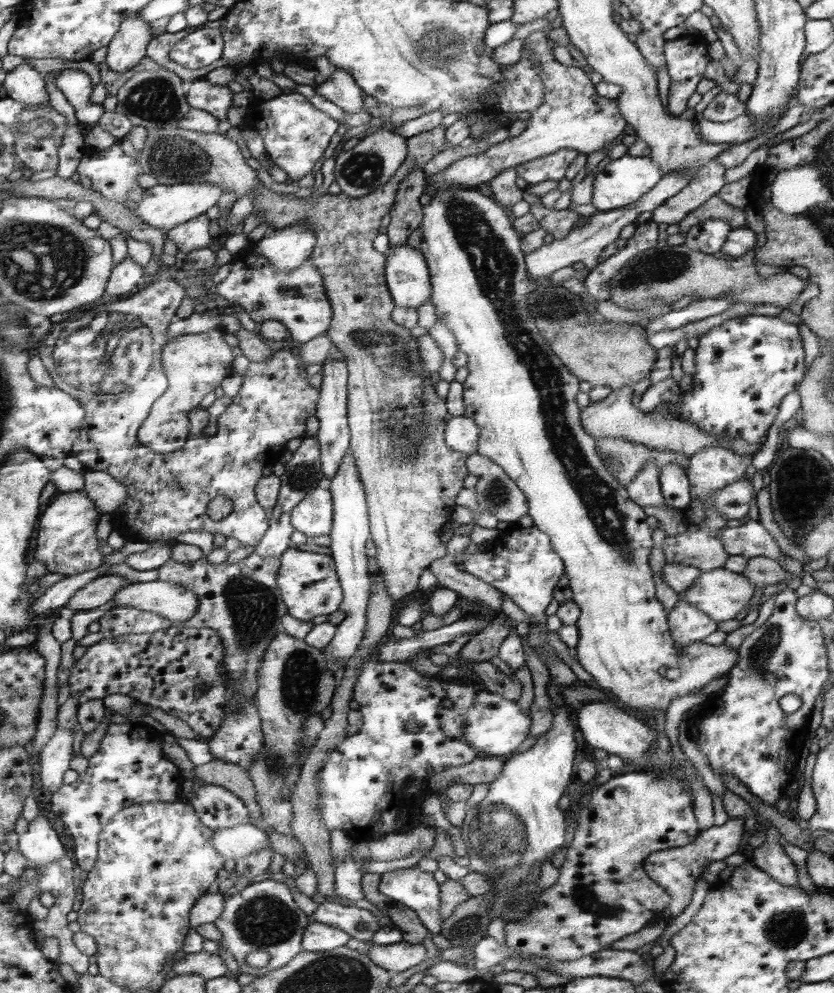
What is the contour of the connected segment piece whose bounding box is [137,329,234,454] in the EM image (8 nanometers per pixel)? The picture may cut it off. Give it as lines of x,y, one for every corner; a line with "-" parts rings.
213,329
203,334
184,334
168,340
162,350
162,366
169,385
166,392
161,394
150,411
149,417
137,433
137,438
150,447
150,450
160,454
173,453
181,449
189,436
190,424
185,414
194,412
206,394
210,394
224,377
230,376
230,368
234,362
232,346
226,344
224,334
220,329

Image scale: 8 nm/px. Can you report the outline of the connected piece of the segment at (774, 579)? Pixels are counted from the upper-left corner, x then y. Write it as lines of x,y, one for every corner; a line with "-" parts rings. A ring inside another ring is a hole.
763,556
754,557
747,562
742,572
756,588
766,588
770,584
786,582
790,588
798,588
803,583
802,579
786,571
777,561

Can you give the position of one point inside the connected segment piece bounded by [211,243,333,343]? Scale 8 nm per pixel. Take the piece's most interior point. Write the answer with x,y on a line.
253,283

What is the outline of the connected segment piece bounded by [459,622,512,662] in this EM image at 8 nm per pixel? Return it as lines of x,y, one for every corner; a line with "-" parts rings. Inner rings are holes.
498,623
487,624
476,636
471,637
470,643
459,655
464,661
485,662
490,661
498,654
503,640
510,635
508,625

